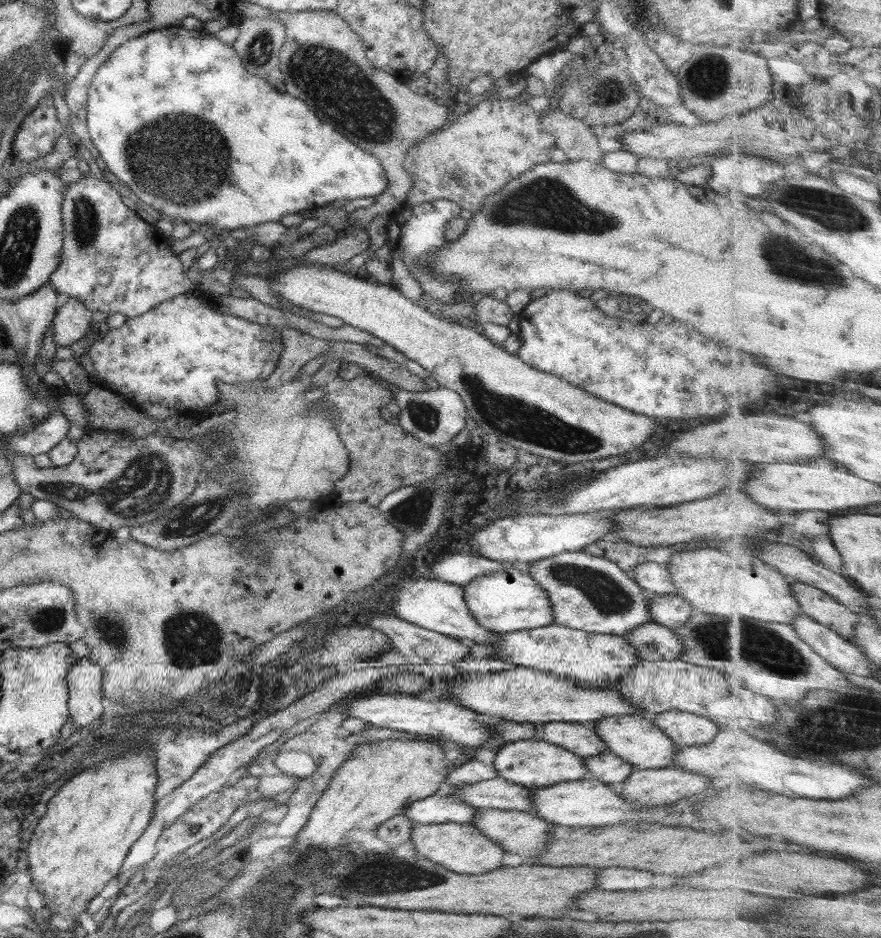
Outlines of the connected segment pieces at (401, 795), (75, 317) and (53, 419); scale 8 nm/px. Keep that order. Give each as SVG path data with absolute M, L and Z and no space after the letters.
M390 739L359 744L352 756L332 775L328 788L311 810L309 822L289 848L292 854L286 858L295 858L296 852L300 854L300 850L310 844L316 844L324 850L348 844L344 835L356 828L365 831L379 830L380 824L393 816L402 815L415 800L437 794L447 779L450 765L442 750L442 743L438 740Z
M69 298L63 306L57 307L51 322L53 340L57 346L69 346L78 342L90 326L93 312L77 298Z
M52 411L41 423L33 429L23 433L10 433L7 435L5 446L19 454L36 456L47 453L56 444L66 439L69 421L62 411Z

